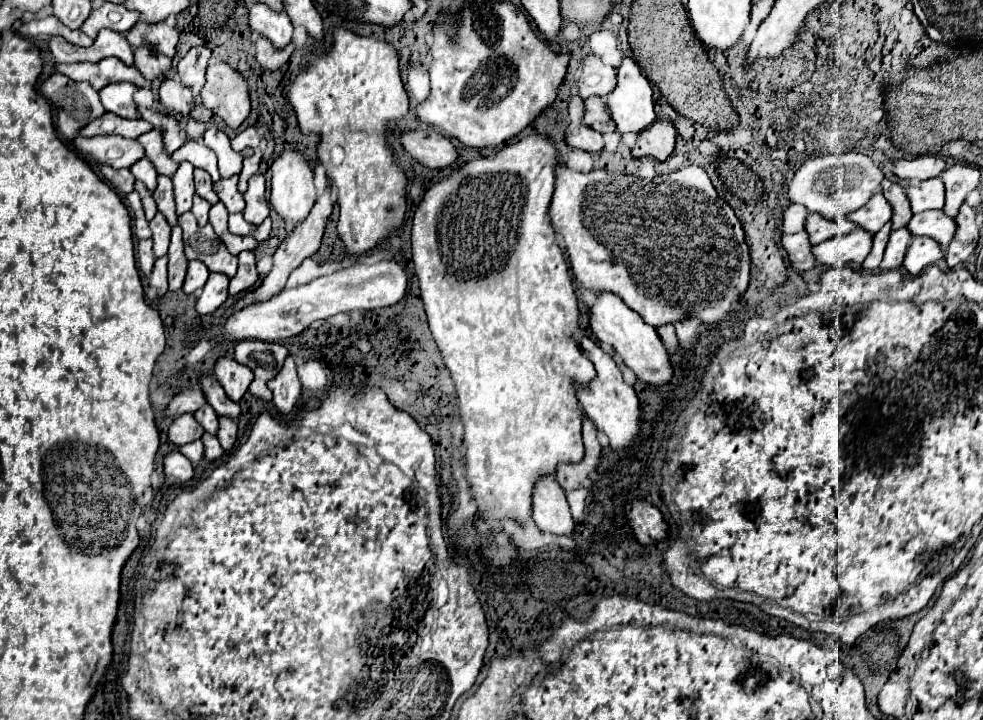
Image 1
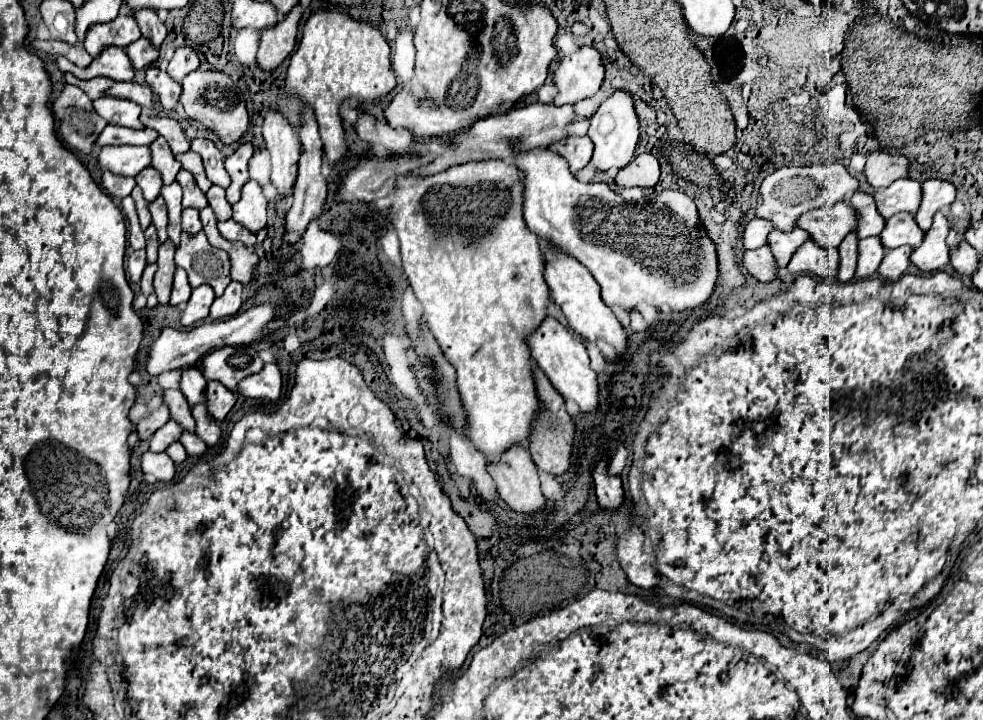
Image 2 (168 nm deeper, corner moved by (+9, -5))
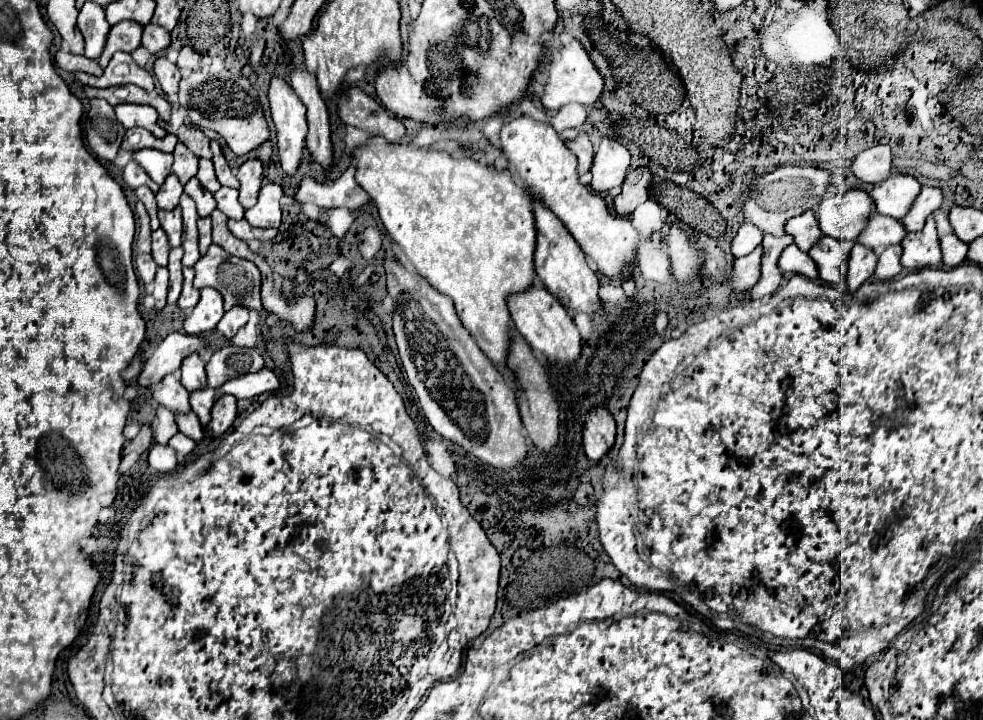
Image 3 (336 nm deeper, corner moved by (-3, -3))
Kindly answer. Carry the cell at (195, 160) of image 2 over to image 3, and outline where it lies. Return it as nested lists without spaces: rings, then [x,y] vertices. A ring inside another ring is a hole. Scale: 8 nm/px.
[[[200,159],[200,169],[198,169],[198,181],[210,191],[210,193],[216,193],[220,189],[220,183],[216,181],[216,175],[214,175],[214,167],[212,167],[212,161],[208,159]]]

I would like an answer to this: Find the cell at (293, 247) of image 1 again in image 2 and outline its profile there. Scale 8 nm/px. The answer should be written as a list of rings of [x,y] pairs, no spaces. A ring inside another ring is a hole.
[[[304,111],[302,113],[302,129],[300,129],[300,139],[302,139],[302,157],[300,157],[300,169],[298,169],[298,179],[294,185],[294,193],[292,193],[292,209],[286,215],[286,233],[284,233],[284,243],[286,245],[296,245],[302,239],[302,233],[306,231],[308,223],[318,219],[324,211],[324,203],[326,203],[326,181],[320,173],[322,167],[322,139],[318,133],[318,123],[316,119],[312,119],[312,111]]]

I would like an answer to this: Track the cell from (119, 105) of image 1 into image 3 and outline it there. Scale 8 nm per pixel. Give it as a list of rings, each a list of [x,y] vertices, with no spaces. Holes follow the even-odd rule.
[[[118,105],[116,107],[116,117],[126,129],[142,127],[158,139],[166,135],[166,131],[158,125],[156,109],[152,109],[150,105]]]

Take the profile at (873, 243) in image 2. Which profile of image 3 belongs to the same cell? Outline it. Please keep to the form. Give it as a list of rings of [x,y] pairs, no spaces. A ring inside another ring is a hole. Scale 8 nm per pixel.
[[[854,245],[848,251],[844,283],[850,293],[872,277],[872,267],[876,267],[876,255],[872,253],[872,249],[864,249],[864,245]]]

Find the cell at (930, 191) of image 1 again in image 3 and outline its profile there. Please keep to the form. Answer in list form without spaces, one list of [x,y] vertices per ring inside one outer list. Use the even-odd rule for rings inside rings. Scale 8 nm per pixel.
[[[892,175],[882,183],[874,185],[868,195],[874,201],[876,213],[900,219],[912,205],[916,193],[920,193],[920,183],[912,175]]]

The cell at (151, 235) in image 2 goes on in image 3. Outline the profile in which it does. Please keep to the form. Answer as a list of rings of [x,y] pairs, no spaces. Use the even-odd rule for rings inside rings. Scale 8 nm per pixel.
[[[162,229],[154,231],[152,233],[152,257],[156,261],[158,267],[166,267],[168,263],[168,251],[170,251],[170,245],[168,245],[168,237]]]

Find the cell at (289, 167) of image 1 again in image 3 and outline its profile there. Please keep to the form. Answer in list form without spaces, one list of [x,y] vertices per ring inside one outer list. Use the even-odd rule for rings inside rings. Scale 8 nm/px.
[[[282,77],[270,79],[268,101],[272,111],[272,121],[276,125],[278,137],[278,155],[282,169],[286,173],[296,173],[298,163],[302,159],[304,139],[306,139],[306,107],[300,97],[292,91],[292,87]]]

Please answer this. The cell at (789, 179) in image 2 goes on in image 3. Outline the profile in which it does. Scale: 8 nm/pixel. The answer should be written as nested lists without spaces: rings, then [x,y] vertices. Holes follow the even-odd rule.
[[[778,167],[776,171],[754,179],[750,187],[750,195],[744,201],[744,221],[756,225],[762,233],[780,237],[784,235],[784,221],[812,209],[816,205],[814,197],[818,195],[818,199],[822,199],[828,185],[830,185],[830,173],[824,169]]]

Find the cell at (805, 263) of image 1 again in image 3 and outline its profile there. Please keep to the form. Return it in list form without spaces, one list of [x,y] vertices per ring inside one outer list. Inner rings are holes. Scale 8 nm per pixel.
[[[756,247],[750,255],[740,257],[734,261],[732,265],[732,275],[728,279],[728,287],[738,293],[738,291],[746,291],[756,283],[758,271],[760,271],[760,257],[762,257],[762,247]]]

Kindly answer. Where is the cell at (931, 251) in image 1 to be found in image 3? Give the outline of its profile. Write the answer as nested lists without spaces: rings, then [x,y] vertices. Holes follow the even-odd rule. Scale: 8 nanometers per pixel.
[[[892,245],[878,257],[874,277],[880,281],[888,281],[888,279],[894,279],[896,275],[900,275],[900,271],[902,271],[900,245]]]

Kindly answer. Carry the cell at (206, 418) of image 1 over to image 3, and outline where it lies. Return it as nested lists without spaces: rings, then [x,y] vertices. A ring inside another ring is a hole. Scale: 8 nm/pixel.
[[[174,373],[166,375],[160,381],[160,387],[152,391],[152,397],[156,403],[168,407],[170,411],[190,411],[188,391],[184,389],[184,385],[180,385],[180,381]]]

